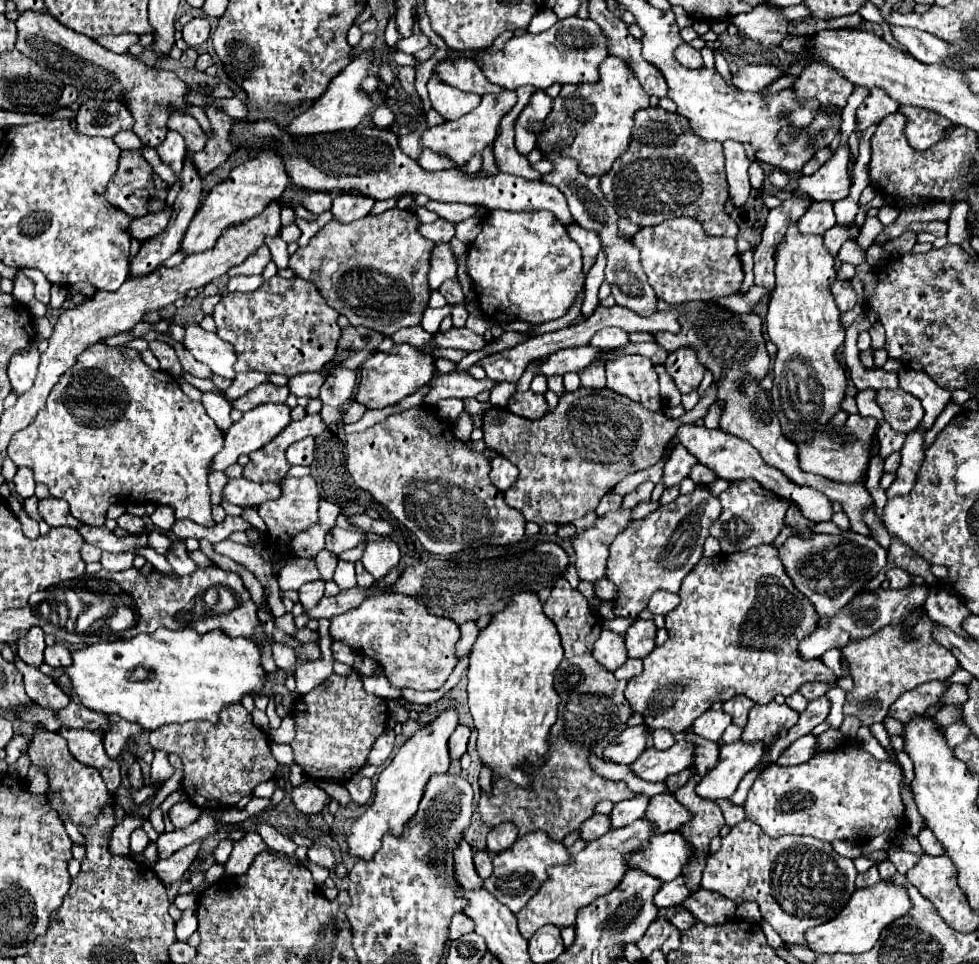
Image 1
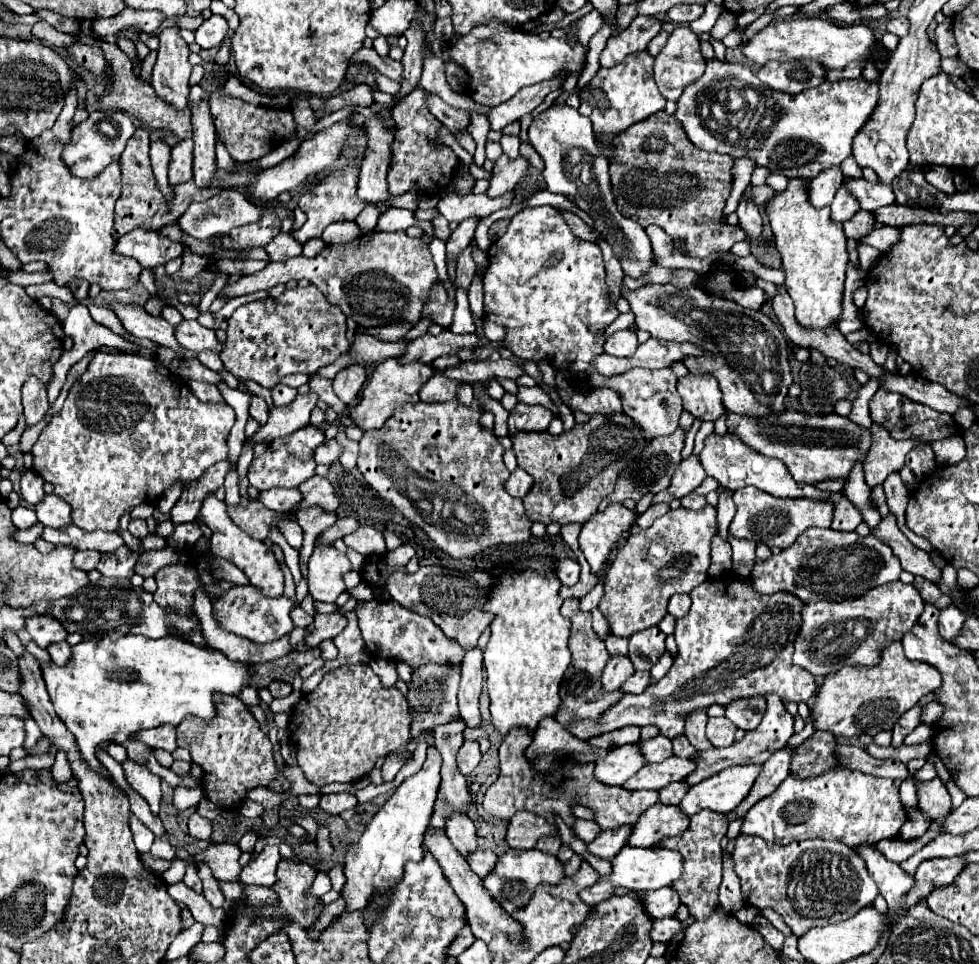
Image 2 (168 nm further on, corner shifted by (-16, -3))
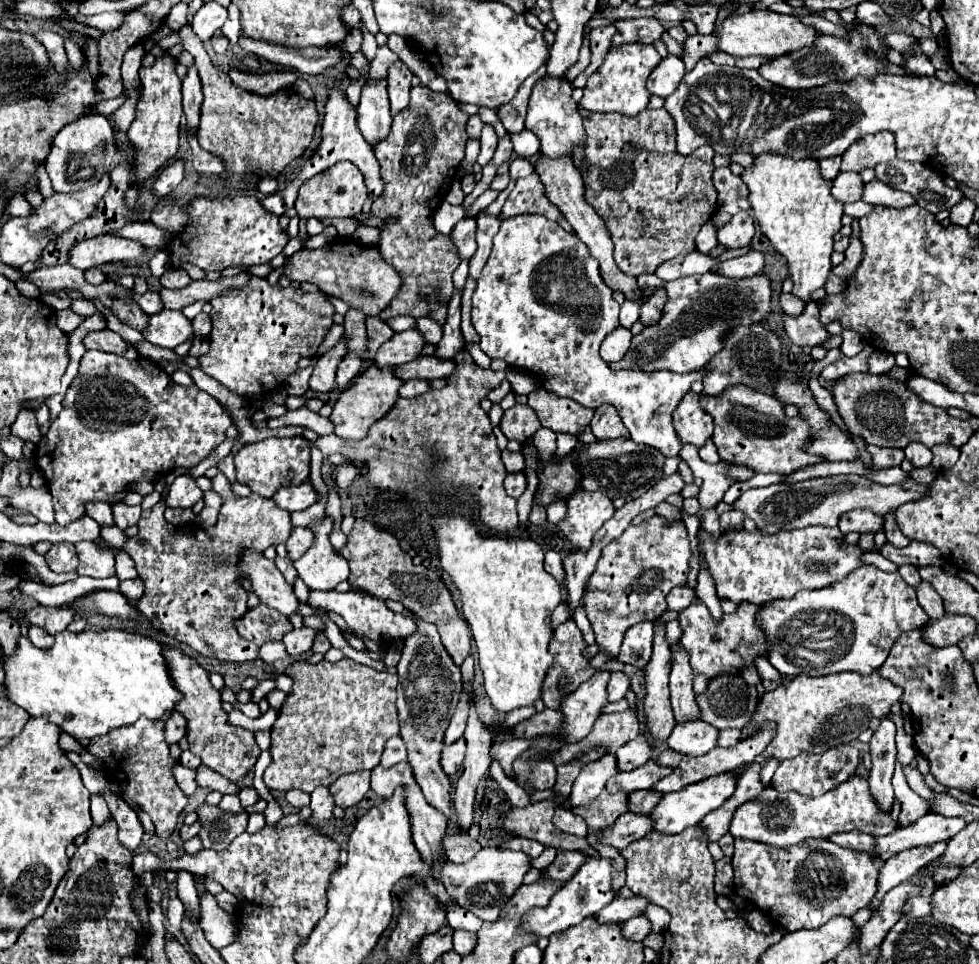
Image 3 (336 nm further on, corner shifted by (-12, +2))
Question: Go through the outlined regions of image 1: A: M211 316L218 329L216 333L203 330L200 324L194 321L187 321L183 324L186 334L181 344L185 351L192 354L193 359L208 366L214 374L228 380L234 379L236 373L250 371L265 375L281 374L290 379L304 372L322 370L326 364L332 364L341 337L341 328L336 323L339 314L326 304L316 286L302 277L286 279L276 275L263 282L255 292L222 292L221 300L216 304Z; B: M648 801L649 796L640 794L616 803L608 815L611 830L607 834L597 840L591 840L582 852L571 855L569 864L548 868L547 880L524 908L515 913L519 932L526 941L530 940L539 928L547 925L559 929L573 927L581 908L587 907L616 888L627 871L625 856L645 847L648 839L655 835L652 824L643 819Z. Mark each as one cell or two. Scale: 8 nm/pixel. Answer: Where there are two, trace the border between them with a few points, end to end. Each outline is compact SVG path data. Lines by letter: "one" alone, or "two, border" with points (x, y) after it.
A: two, border (214, 333), (231, 345), (235, 354), (235, 361), (232, 367), (236, 372)
B: two, border (642, 819), (636, 819), (626, 826), (611, 829)

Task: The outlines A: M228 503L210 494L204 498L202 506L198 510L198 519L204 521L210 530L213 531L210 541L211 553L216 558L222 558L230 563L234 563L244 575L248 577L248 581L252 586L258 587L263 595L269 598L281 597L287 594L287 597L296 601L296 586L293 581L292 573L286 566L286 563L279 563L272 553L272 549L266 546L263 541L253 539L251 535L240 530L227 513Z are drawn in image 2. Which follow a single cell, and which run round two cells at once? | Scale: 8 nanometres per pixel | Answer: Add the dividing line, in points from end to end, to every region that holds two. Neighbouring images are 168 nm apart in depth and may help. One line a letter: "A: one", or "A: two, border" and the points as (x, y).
A: two, border (279, 563), (278, 566), (284, 578), (283, 593)

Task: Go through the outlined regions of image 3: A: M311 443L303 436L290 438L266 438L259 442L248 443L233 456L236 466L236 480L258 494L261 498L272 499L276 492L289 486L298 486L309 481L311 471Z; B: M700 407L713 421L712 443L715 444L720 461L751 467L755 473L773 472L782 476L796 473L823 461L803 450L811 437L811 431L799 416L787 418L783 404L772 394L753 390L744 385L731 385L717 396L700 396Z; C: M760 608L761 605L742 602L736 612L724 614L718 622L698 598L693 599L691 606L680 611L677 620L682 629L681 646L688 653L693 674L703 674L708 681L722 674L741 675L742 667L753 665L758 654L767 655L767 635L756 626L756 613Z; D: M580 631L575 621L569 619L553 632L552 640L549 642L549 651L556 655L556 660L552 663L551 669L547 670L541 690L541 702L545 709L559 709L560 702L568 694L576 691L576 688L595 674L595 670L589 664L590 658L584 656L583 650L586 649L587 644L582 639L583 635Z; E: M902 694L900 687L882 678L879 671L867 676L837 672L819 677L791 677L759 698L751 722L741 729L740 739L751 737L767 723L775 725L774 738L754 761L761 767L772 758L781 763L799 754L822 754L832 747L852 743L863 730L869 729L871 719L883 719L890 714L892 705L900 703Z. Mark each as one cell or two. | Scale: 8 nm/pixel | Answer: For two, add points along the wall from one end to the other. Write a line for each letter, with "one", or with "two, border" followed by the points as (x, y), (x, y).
A: one
B: one
C: one
D: one
E: one

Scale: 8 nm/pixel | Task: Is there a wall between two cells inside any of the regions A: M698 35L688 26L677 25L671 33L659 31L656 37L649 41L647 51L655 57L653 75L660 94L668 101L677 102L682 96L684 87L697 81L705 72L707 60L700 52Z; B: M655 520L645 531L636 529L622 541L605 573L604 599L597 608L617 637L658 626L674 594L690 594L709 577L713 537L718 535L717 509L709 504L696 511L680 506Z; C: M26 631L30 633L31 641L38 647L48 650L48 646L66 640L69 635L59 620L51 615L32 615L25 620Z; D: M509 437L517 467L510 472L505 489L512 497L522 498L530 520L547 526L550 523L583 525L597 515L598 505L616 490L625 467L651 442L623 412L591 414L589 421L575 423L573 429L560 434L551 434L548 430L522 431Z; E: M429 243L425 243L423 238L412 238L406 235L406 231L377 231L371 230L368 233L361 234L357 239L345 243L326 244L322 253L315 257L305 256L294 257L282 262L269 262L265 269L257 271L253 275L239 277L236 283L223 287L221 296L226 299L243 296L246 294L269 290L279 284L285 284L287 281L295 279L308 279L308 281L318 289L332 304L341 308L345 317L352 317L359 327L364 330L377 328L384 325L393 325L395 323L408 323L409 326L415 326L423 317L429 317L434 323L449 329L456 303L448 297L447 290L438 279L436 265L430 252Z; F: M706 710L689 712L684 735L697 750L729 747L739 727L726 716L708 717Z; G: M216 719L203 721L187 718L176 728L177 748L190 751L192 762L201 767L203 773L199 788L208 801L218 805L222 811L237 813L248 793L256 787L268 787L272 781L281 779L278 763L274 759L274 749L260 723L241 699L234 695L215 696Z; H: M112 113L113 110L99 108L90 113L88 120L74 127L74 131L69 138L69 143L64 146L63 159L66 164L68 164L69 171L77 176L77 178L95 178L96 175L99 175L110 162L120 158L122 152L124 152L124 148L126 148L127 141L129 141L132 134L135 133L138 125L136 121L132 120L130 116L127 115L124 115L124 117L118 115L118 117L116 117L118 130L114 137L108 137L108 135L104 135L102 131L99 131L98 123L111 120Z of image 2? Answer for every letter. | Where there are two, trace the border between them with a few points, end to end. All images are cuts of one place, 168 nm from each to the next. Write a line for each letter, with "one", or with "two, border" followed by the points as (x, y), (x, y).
A: two, border (671, 33), (664, 46), (655, 58)
B: one
C: one
D: two, border (517, 467), (522, 468), (533, 481), (529, 491), (523, 498)
E: two, border (439, 281), (432, 287), (423, 306), (421, 313), (423, 316)
F: two, border (708, 717), (704, 731), (708, 742), (713, 747)
G: one
H: one

